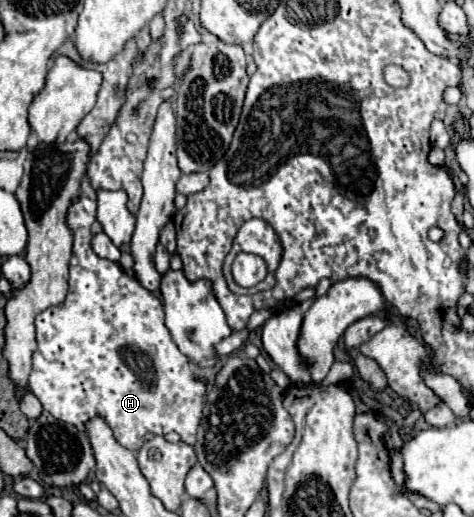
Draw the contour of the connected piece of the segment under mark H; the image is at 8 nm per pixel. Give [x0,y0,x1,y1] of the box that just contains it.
[30,195,206,453]

